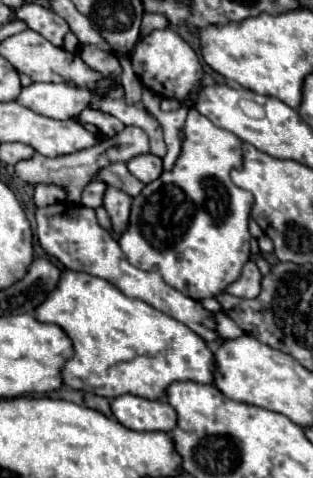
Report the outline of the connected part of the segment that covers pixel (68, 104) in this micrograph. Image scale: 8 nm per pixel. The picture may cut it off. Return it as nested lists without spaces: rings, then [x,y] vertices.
[[[35,82],[21,90],[17,102],[41,116],[53,120],[69,120],[77,118],[93,98],[95,94],[89,88],[73,86],[69,82],[61,84]]]

